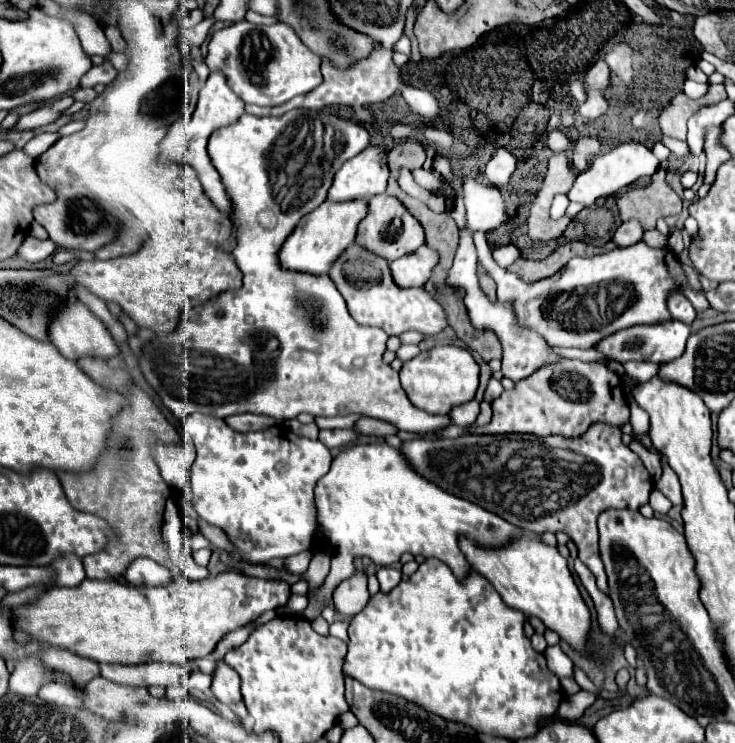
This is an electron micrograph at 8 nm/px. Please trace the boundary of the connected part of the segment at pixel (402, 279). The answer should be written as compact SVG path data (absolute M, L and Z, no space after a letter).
M421 245L415 253L409 253L405 257L399 257L397 261L391 263L391 271L395 281L403 287L423 287L431 273L433 267L439 263L439 253L429 249L427 245Z

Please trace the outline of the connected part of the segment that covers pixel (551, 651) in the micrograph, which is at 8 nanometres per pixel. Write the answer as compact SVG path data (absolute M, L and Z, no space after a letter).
M553 645L545 649L547 665L557 677L573 677L573 661L563 653L561 645Z

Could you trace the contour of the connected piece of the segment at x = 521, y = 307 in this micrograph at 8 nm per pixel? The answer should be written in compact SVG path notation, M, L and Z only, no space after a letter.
M475 231L473 235L475 235L478 261L497 283L497 299L499 301L513 301L515 311L519 313L519 321L523 321L525 327L535 329L537 333L541 333L547 339L547 343L551 343L553 347L591 349L591 347L597 345L597 341L601 341L603 337L607 337L615 331L621 331L621 329L627 329L627 327L633 327L633 325L655 325L655 323L671 321L671 313L667 309L667 299L669 299L671 293L683 293L687 299L693 301L695 309L701 309L701 311L709 309L705 293L697 291L689 285L687 275L685 275L679 259L675 257L675 253L673 253L673 261L667 265L667 249L651 249L645 241L639 241L631 247L617 247L609 253L595 255L595 257L589 257L589 259L575 257L567 263L567 267L563 271L559 271L551 279L549 285L543 287L541 283L527 285L515 273L509 273L509 271L500 268L494 259L490 258L492 252L489 245L487 245L487 241L485 241L485 233Z

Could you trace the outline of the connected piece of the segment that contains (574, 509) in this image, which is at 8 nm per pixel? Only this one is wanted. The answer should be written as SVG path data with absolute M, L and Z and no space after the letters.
M595 423L595 425L591 425L591 429L585 433L585 437L575 437L575 439L573 439L573 437L563 437L563 435L537 437L537 435L531 435L531 433L527 433L527 435L521 435L521 433L509 433L509 435L463 435L463 437L457 437L457 439L431 439L431 437L425 437L425 439L403 441L401 451L405 453L405 457L409 457L411 465L413 465L423 477L427 477L429 481L433 481L435 485L439 485L439 487L445 489L447 493L453 493L453 495L457 495L457 497L461 497L461 499L467 499L467 501L471 501L471 503L475 503L475 505L481 505L483 509L487 509L487 511L491 511L491 513L503 517L505 521L509 521L509 523L521 527L523 531L531 531L531 533L537 533L537 535L541 535L541 533L545 533L545 531L551 531L551 533L563 531L563 533L567 533L567 535L575 541L577 549L579 549L579 559L581 559L581 561L591 569L591 573L597 577L597 587L599 587L603 593L609 593L609 587L607 587L607 575L605 575L603 563L599 561L597 517L599 517L601 511L611 509L611 507L613 507L613 509L625 509L625 507L629 507L629 509L639 509L641 505L645 505L645 503L649 501L649 493L651 493L651 489L653 489L653 479L651 479L651 475L647 473L647 469L645 469L645 473L643 473L643 461L621 441L621 431L619 431L619 427L613 427L613 425L607 425L607 423Z

